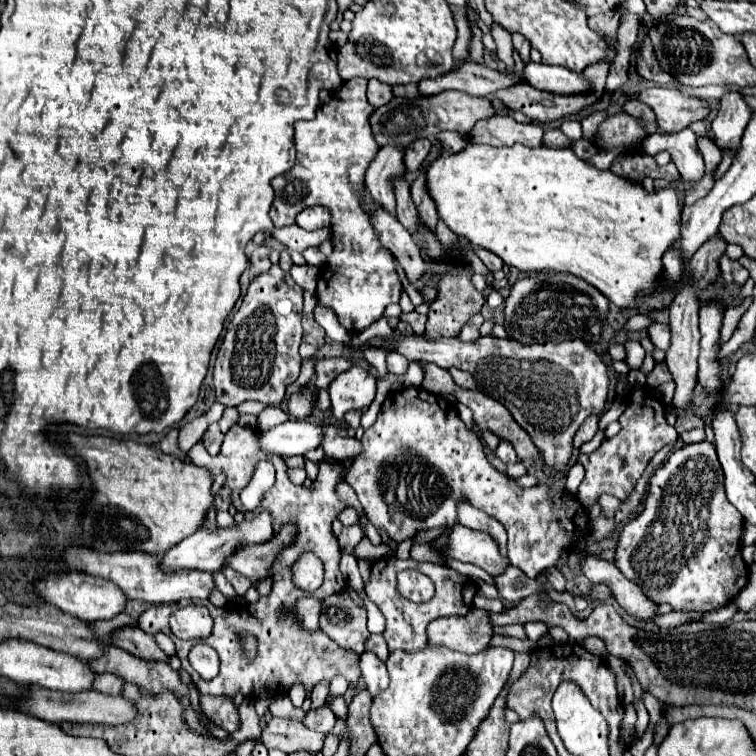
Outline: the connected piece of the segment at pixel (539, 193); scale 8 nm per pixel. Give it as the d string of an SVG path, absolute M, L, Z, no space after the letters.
M469 143L467 149L463 149L461 153L445 153L439 159L435 159L429 169L427 169L427 187L429 193L433 197L433 201L437 203L439 209L439 217L445 221L445 225L455 231L461 239L465 237L467 241L473 243L473 247L485 247L489 251L493 251L495 255L499 255L509 267L517 267L519 271L567 271L573 273L581 279L585 279L587 283L591 283L593 287L597 287L599 291L603 291L603 295L607 295L607 299L617 305L619 309L625 311L657 311L657 309L667 309L671 305L671 301L675 299L675 295L681 289L683 279L687 279L691 275L689 263L683 265L683 275L679 277L679 281L675 281L673 285L663 285L661 277L663 277L663 255L665 251L679 239L679 223L681 223L681 215L679 215L679 205L677 205L677 195L675 195L675 187L663 187L663 189L655 189L653 193L645 191L645 187L639 181L631 181L625 179L621 175L611 173L609 169L601 171L595 165L581 161L575 157L573 151L569 149L549 149L549 147L523 147L523 145L511 145L511 147L489 147L489 145L477 145L477 143Z

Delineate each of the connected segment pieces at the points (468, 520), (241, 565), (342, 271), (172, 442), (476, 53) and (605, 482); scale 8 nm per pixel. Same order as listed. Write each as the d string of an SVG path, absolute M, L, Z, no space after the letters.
M463 499L457 503L457 513L459 513L459 515L457 515L457 523L459 523L459 525L489 533L493 539L497 539L499 549L501 549L503 555L505 555L505 551L507 551L507 535L505 535L505 531L503 531L503 527L501 527L499 521L491 519L489 515L485 515L485 513L483 513L481 509L477 509L477 507L471 507L471 505L469 505L467 501L463 501Z
M287 523L281 527L279 537L271 539L271 543L263 543L259 547L243 547L243 551L237 551L237 555L231 555L227 565L231 565L241 575L249 577L251 583L255 585L260 579L270 576L273 559L277 559L277 555L281 555L283 549L291 545L291 541L295 539L295 533L297 533L297 525Z
M349 79L333 93L329 103L317 107L317 117L313 121L295 123L297 161L287 173L271 181L275 201L269 211L275 227L295 224L295 217L307 207L323 205L331 211L334 250L327 258L325 271L319 273L315 297L337 315L347 331L353 329L353 335L381 319L385 307L397 303L403 291L393 255L381 245L371 223L371 211L361 203L365 171L377 155L377 141L369 123L375 107L369 105L365 89L367 79Z
M171 429L167 433L167 437L159 443L159 449L167 455L175 455L175 457L183 457L183 453L179 451L179 445L177 445L177 429Z
M475 11L469 13L469 19L471 19L471 27L473 27L473 31L475 31L475 43L471 43L471 59L473 59L475 63L479 63L479 61L483 59L483 55L485 55L485 47L483 47L483 43L481 43L481 31L479 31L479 27L473 25Z
M649 387L631 389L627 411L619 417L619 423L621 423L621 431L615 437L603 439L597 451L589 455L579 455L577 459L585 467L585 479L577 491L577 499L585 507L591 507L603 493L615 495L619 501L625 501L635 489L635 483L645 471L651 457L661 447L665 447L671 441L677 441L679 437L677 431L665 421L665 405Z

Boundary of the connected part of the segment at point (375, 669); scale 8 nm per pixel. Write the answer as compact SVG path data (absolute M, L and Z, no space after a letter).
M365 651L361 655L361 675L363 675L363 681L365 681L365 687L367 691L375 697L379 695L381 691L385 691L389 687L389 673L387 673L387 667L385 663L371 651Z

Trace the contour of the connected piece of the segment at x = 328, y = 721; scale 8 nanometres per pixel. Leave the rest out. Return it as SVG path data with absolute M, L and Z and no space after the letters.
M321 707L317 711L309 711L305 715L305 719L303 719L303 725L311 727L311 729L315 729L319 733L327 733L335 725L335 715L333 715L333 711L329 707Z

